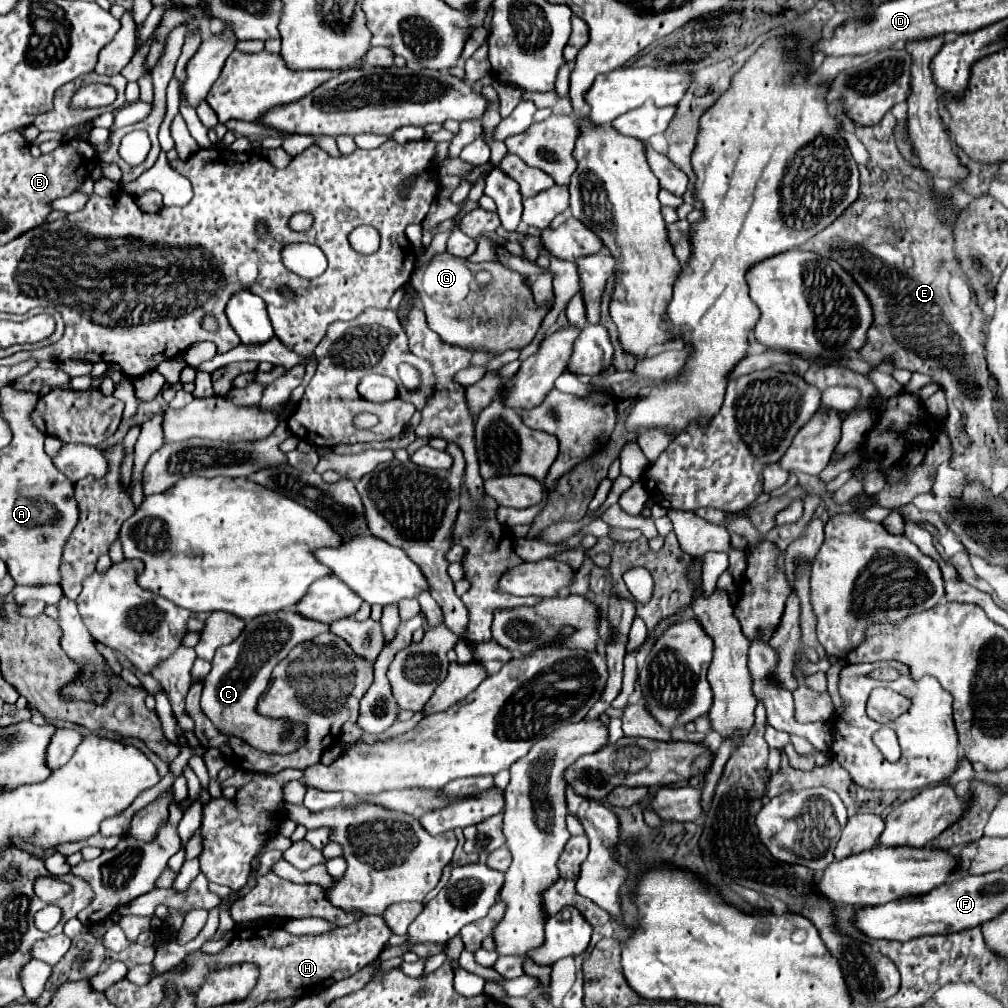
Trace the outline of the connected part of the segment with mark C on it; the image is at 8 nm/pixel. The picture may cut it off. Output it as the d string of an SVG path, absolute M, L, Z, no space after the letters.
M278 610L268 612L262 616L256 616L246 622L246 628L242 634L226 646L220 646L216 650L216 656L212 660L212 670L208 678L204 680L202 690L202 712L212 718L214 726L224 734L238 734L246 736L246 742L262 752L294 752L304 742L304 726L300 722L287 726L287 721L280 718L262 716L256 712L256 700L262 692L262 688L268 686L270 674L274 666L288 656L288 652L300 644L316 638L322 632L328 632L330 626L308 620L292 610Z

